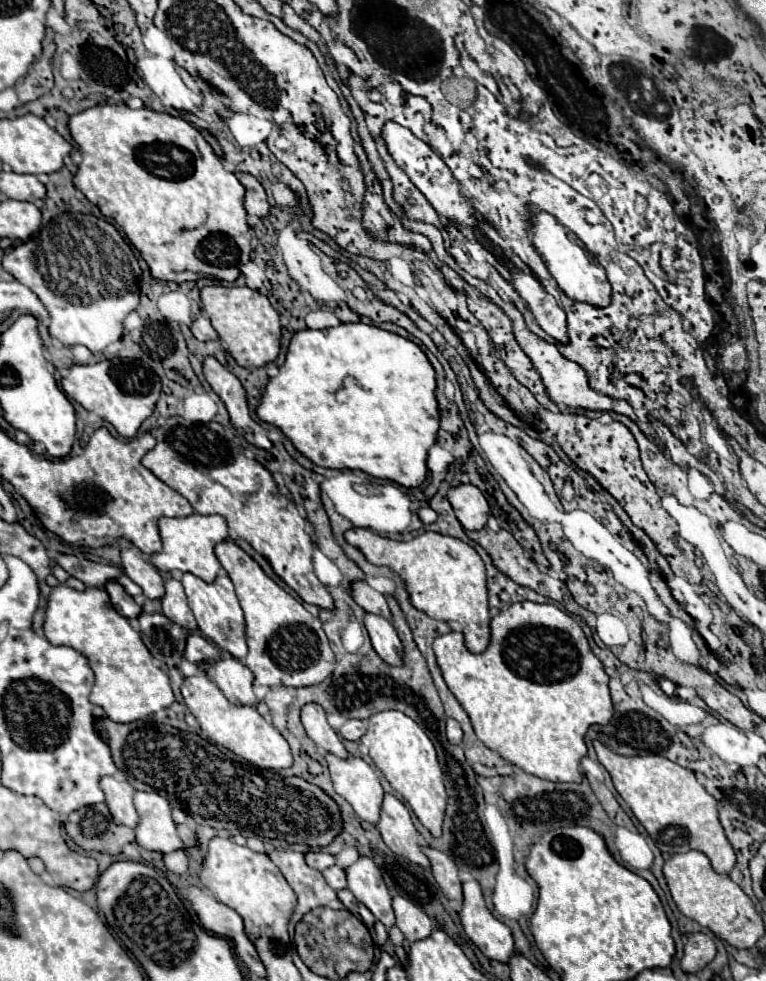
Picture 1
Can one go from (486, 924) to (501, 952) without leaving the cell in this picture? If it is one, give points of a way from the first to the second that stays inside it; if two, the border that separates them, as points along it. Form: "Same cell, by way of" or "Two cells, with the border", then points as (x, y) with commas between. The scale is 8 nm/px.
Same cell, by way of (499, 950)

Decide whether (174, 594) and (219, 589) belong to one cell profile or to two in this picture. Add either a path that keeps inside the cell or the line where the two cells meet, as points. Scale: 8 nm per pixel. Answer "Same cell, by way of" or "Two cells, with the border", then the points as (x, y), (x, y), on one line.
Two cells, with the border (181, 582), (183, 584), (188, 599), (188, 604), (190, 605), (192, 612), (194, 613), (198, 629)

